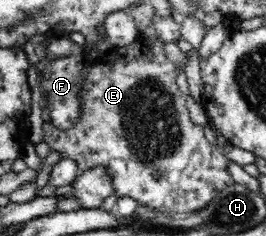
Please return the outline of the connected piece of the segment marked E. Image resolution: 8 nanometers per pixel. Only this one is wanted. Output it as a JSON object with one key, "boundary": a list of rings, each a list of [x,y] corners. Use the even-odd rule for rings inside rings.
{"boundary":[[[139,35],[136,41],[124,47],[112,47],[103,52],[99,58],[91,59],[91,66],[87,69],[85,75],[87,75],[87,78],[83,85],[85,90],[83,91],[83,108],[81,109],[83,116],[81,120],[73,128],[67,129],[66,131],[59,130],[49,121],[42,123],[44,142],[49,145],[50,151],[60,154],[60,159],[64,158],[76,162],[76,168],[78,168],[80,172],[93,167],[102,166],[108,169],[108,173],[110,173],[112,177],[110,179],[110,182],[112,182],[112,193],[116,193],[117,196],[131,197],[138,202],[140,207],[148,207],[149,209],[158,210],[160,212],[173,211],[174,214],[198,213],[199,211],[204,211],[204,209],[208,207],[208,204],[216,199],[216,194],[219,191],[236,183],[232,179],[230,172],[228,172],[229,163],[223,151],[208,141],[206,136],[204,136],[204,128],[202,125],[192,122],[192,117],[190,117],[188,108],[186,108],[184,95],[178,88],[178,83],[176,82],[176,76],[178,75],[176,66],[168,59],[164,48],[162,48],[162,41],[159,38],[152,40]]]}

